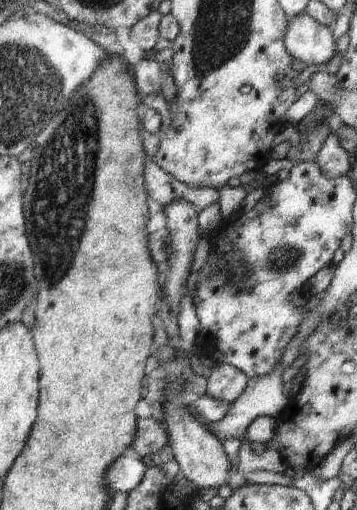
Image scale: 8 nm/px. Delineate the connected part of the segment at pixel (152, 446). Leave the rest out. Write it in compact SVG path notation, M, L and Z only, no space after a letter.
M138 418L137 430L131 446L142 456L160 452L169 443L167 431L154 418Z

